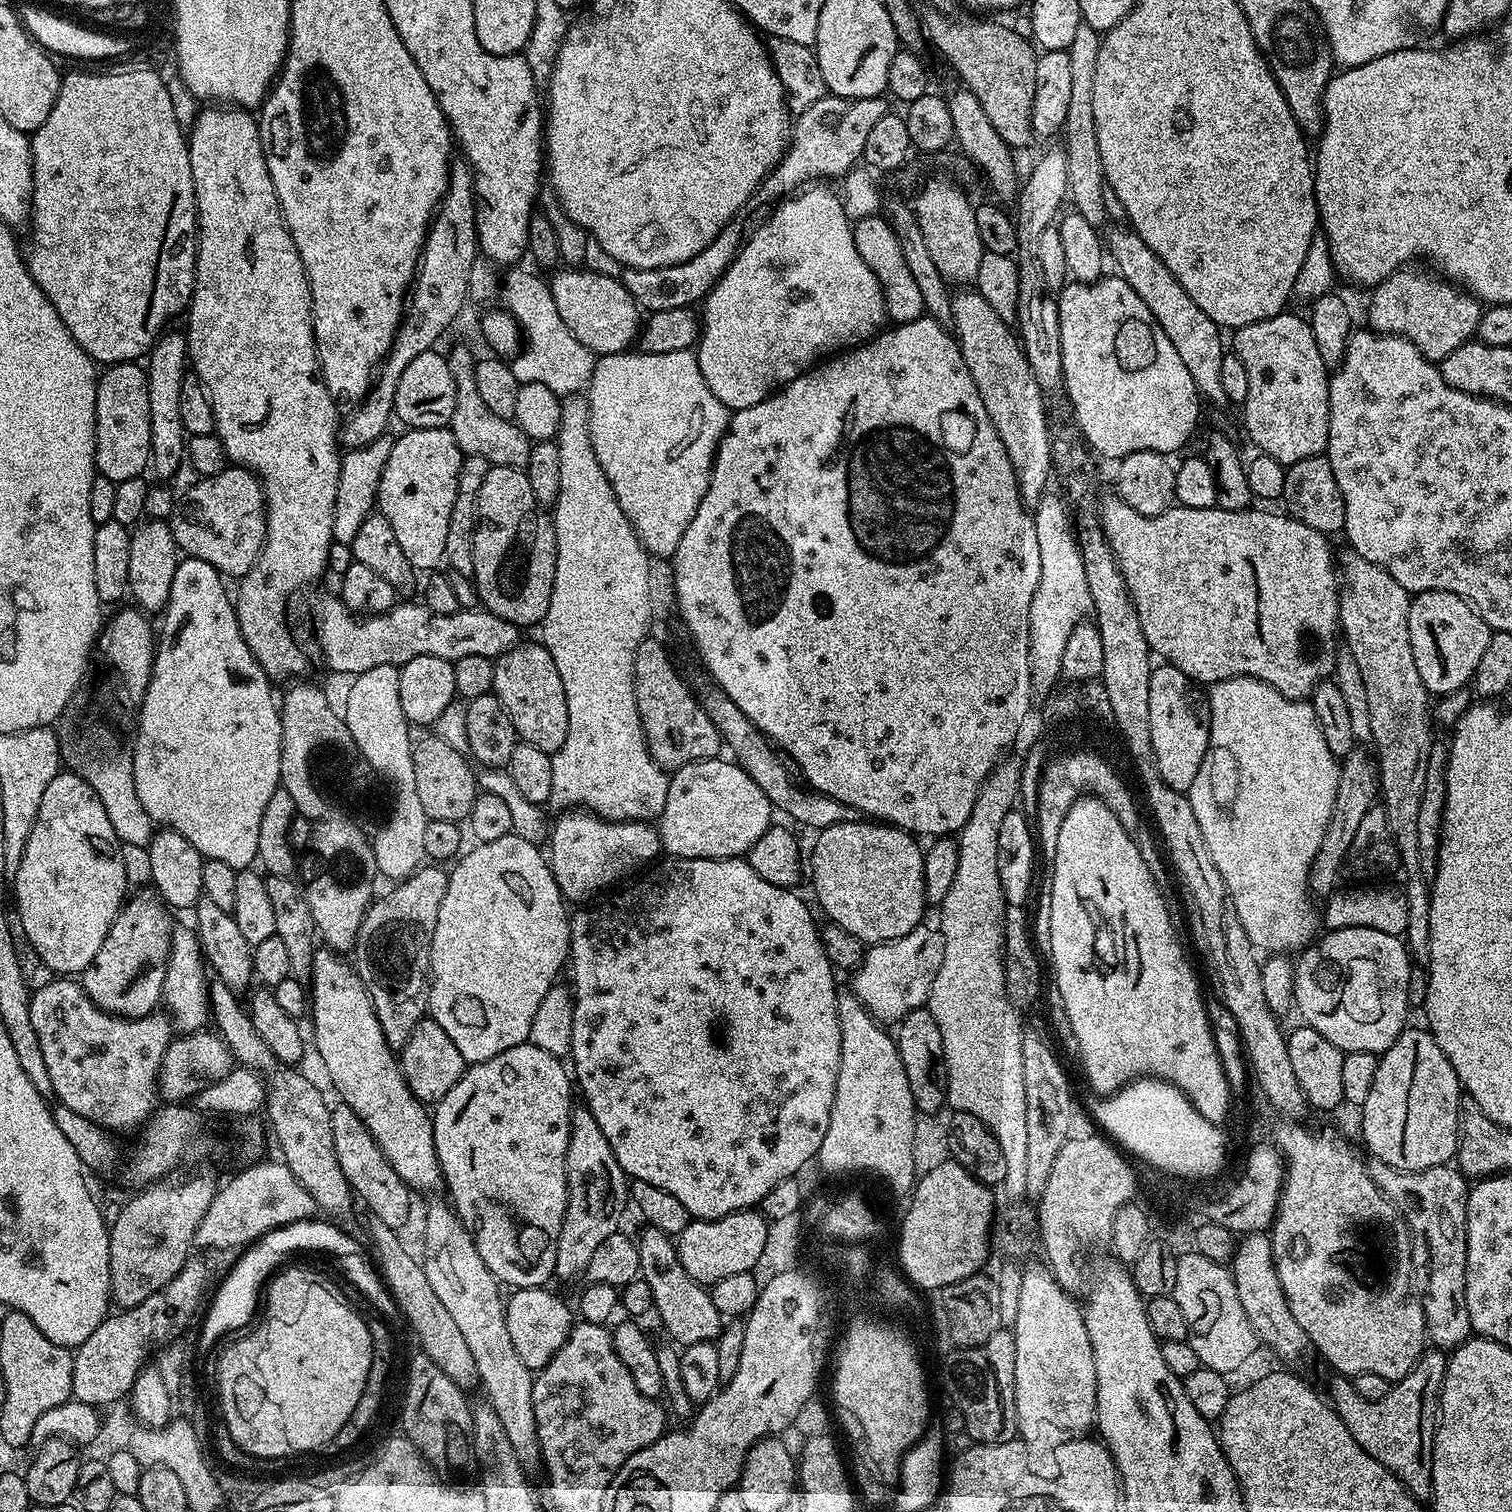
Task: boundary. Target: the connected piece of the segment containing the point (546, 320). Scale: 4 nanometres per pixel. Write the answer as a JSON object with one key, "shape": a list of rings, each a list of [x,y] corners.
{"shape":[[[477,258],[470,266],[468,295],[475,300],[492,300],[500,292],[503,311],[509,312],[520,324],[522,350],[511,357],[510,363],[514,378],[520,384],[538,382],[552,390],[556,396],[574,396],[583,393],[592,380],[592,371],[597,357],[566,327],[566,322],[558,314],[554,302],[551,283],[521,266],[512,266],[501,278],[497,265],[487,258]]]}

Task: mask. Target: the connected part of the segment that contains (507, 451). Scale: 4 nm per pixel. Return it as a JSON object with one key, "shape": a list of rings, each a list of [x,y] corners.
{"shape":[[[456,348],[447,353],[450,374],[454,374],[456,397],[454,398],[454,414],[450,425],[460,451],[465,456],[486,458],[489,466],[497,468],[523,469],[530,458],[533,441],[516,423],[506,418],[498,418],[498,414],[486,410],[486,402],[478,395],[478,386],[474,383],[474,366],[477,357],[472,356],[468,348]]]}

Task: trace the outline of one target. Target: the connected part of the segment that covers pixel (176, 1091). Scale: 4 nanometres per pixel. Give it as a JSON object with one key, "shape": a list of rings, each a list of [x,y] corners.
{"shape":[[[201,1030],[177,1035],[169,1044],[158,1070],[156,1090],[159,1099],[172,1106],[191,1101],[206,1086],[226,1078],[233,1066],[232,1051],[225,1044],[223,1036],[215,1031]]]}

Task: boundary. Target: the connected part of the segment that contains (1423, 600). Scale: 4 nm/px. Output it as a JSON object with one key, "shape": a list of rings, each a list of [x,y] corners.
{"shape":[[[1446,590],[1417,592],[1411,597],[1412,605],[1408,621],[1410,622],[1410,646],[1414,650],[1414,666],[1418,666],[1418,678],[1430,694],[1459,692],[1464,683],[1471,681],[1476,674],[1476,667],[1489,644],[1493,631],[1468,601],[1458,594]]]}

